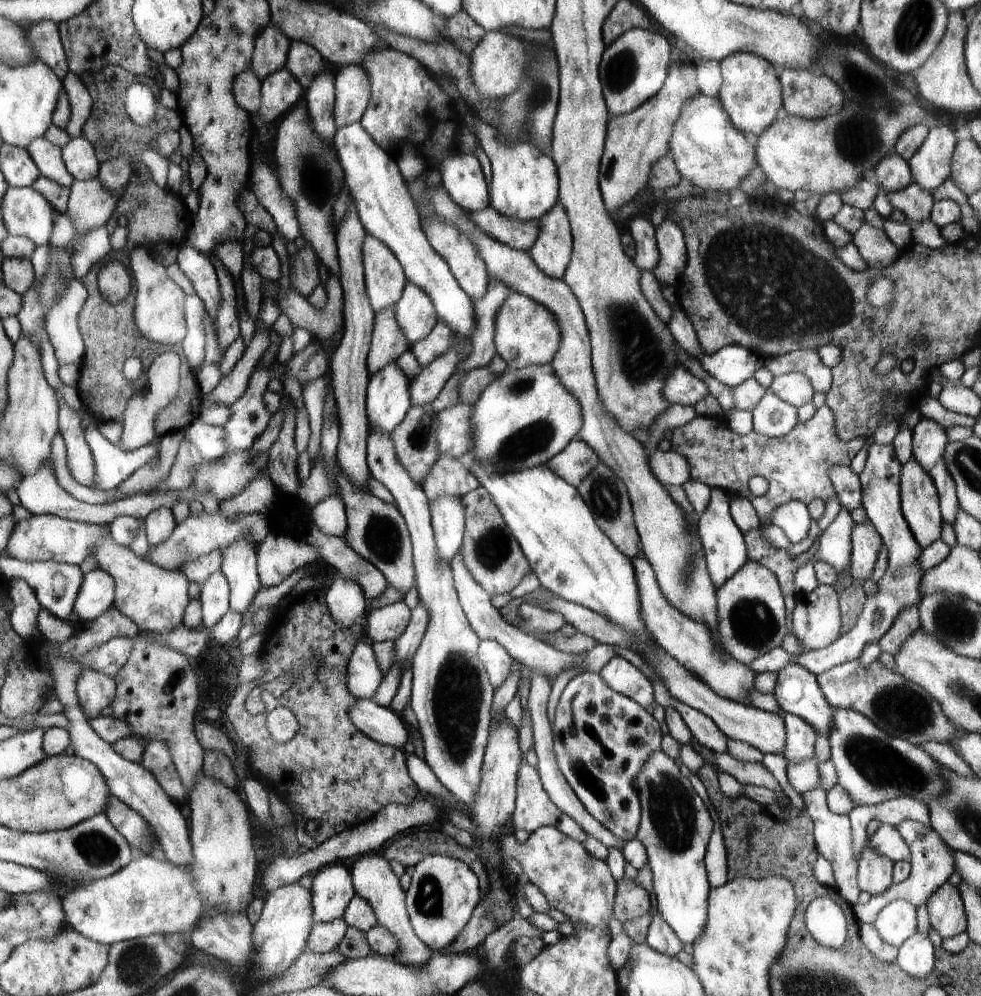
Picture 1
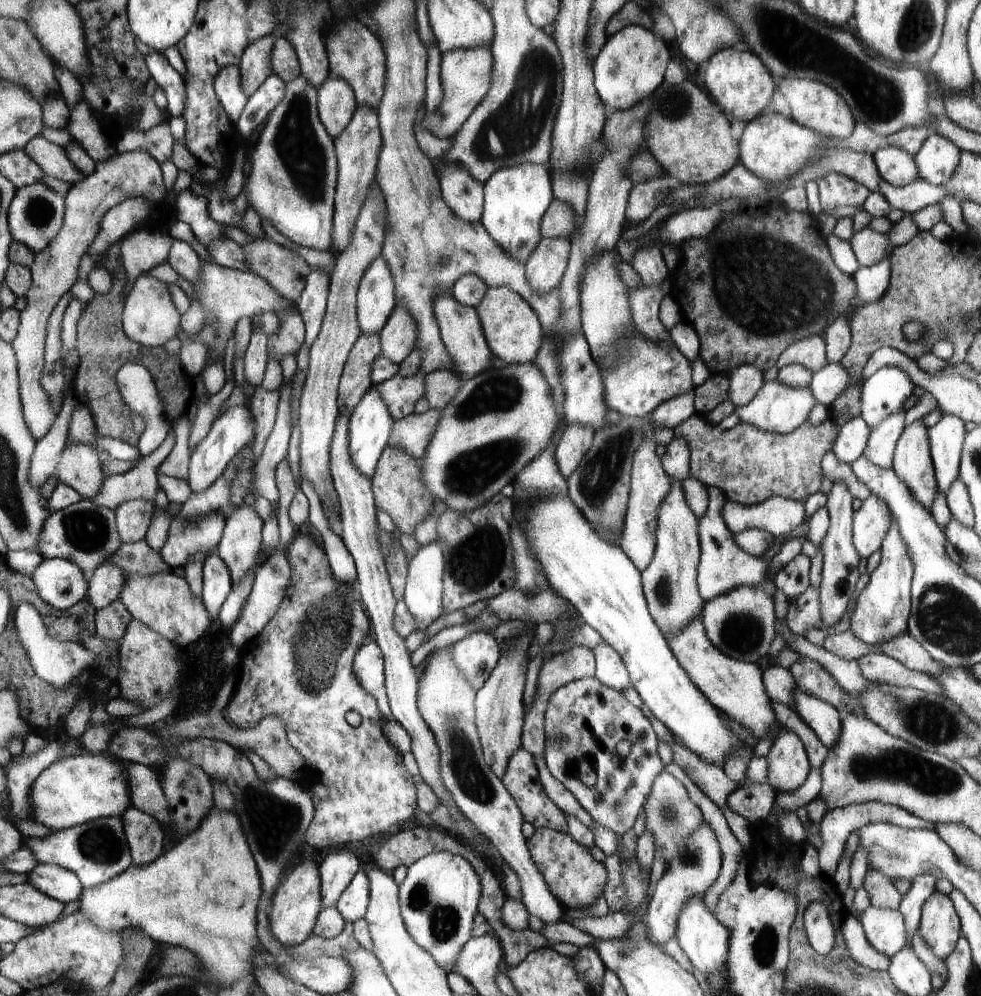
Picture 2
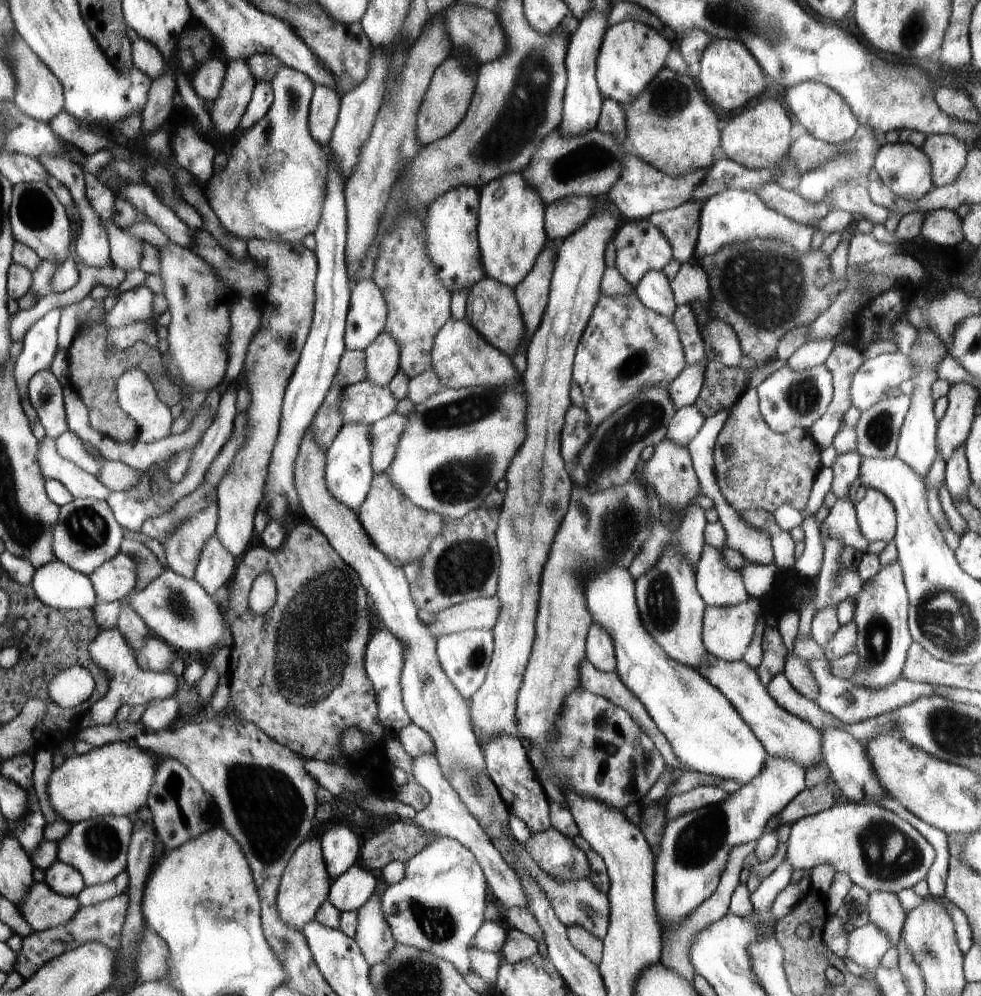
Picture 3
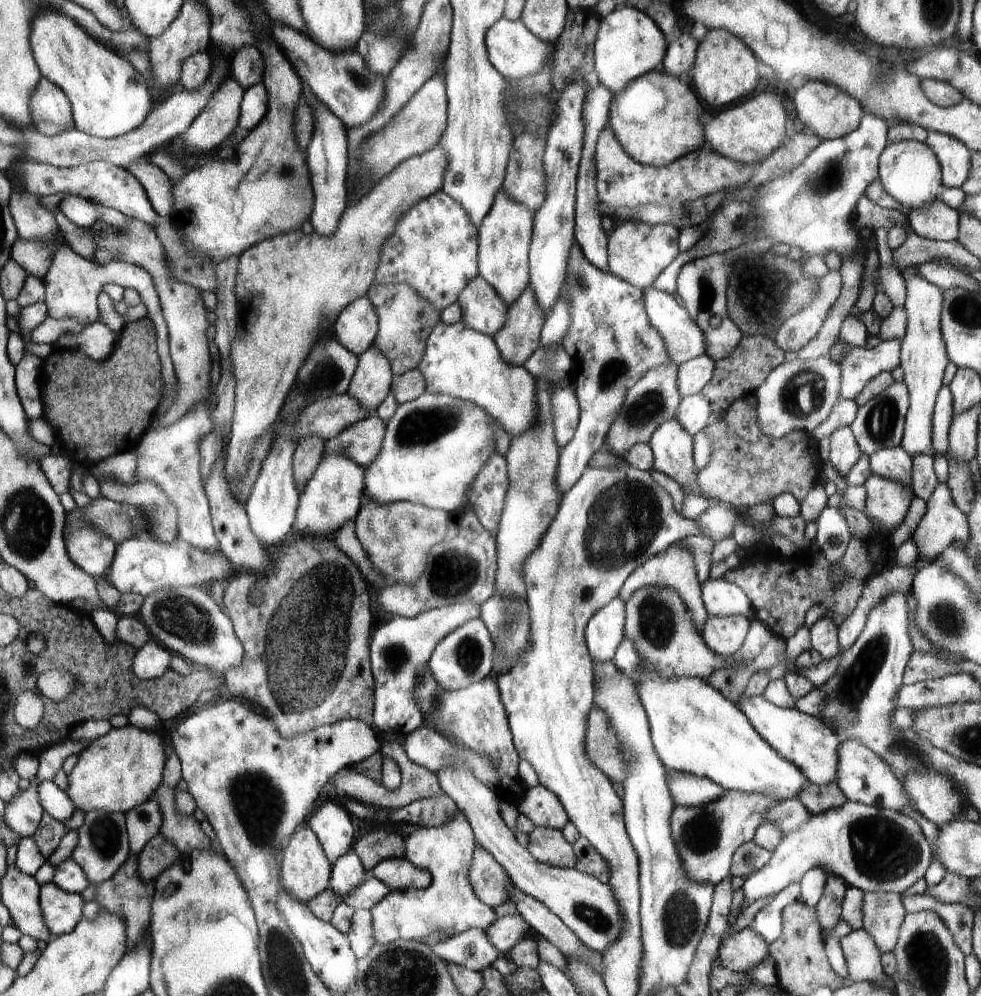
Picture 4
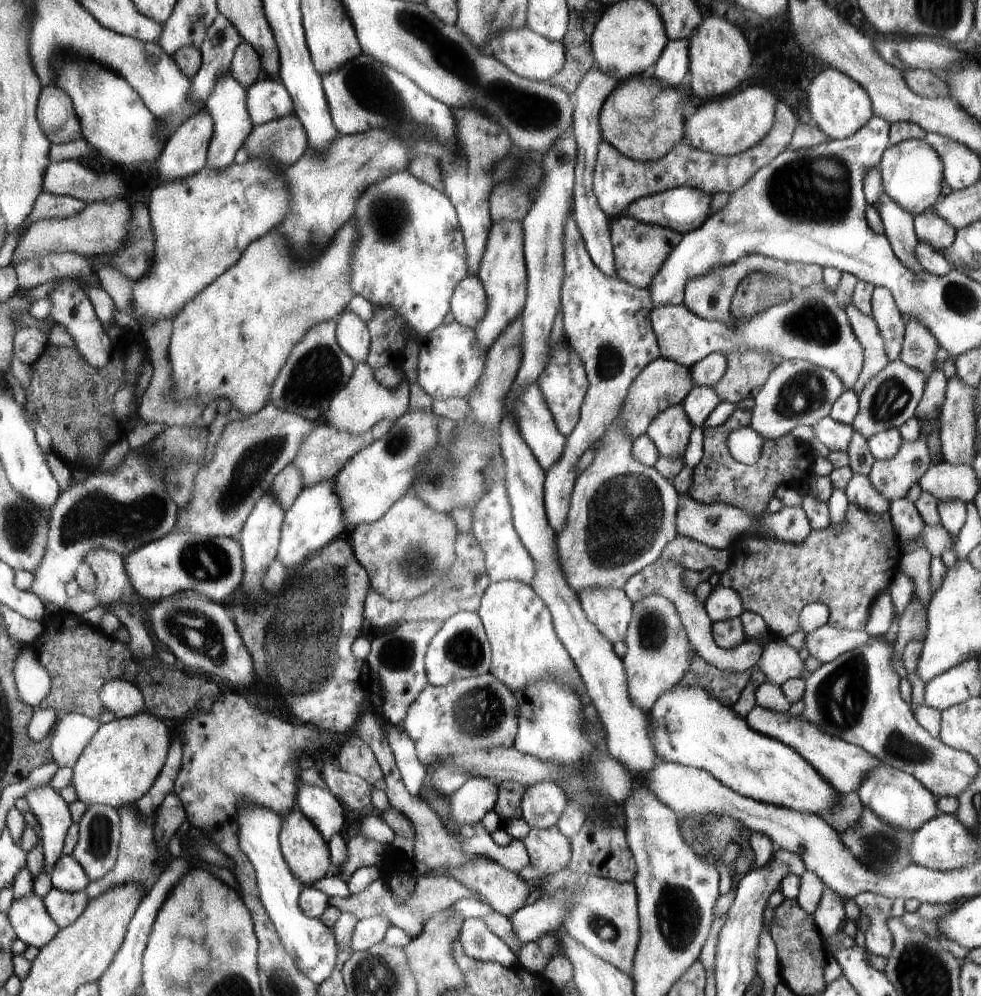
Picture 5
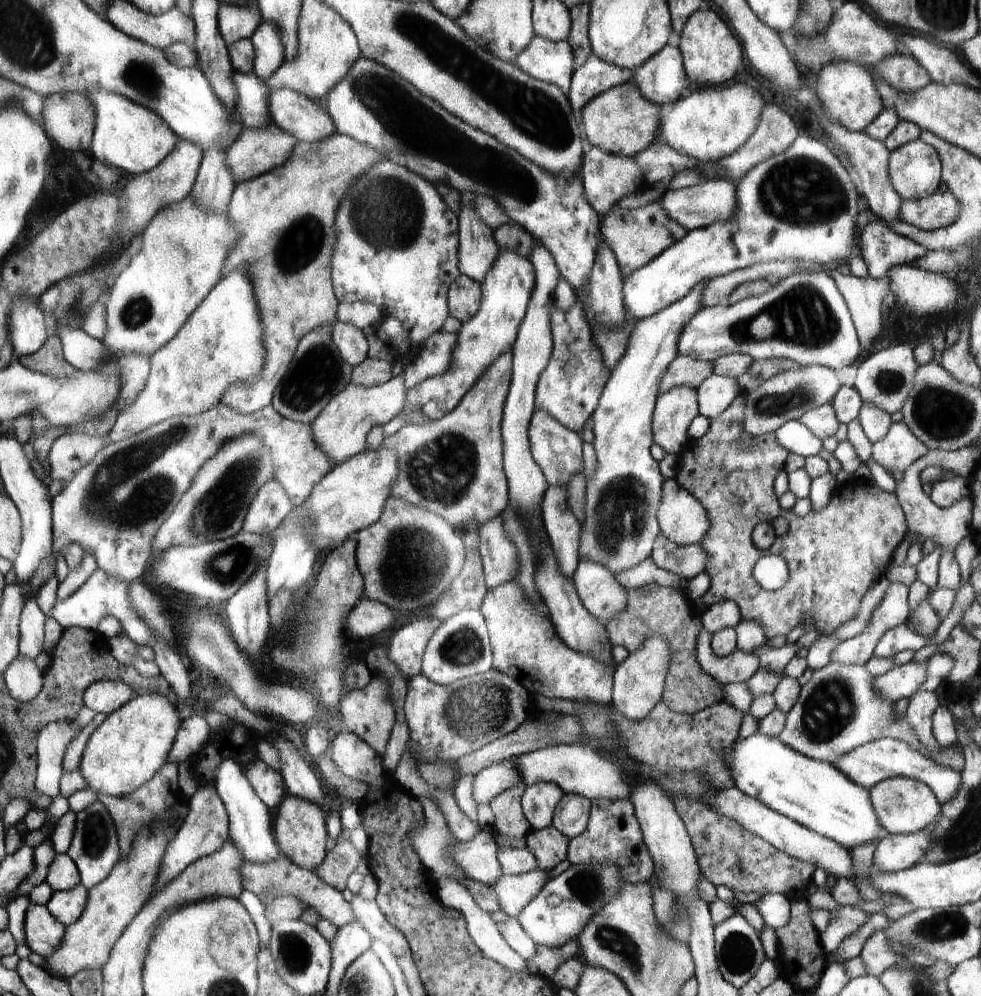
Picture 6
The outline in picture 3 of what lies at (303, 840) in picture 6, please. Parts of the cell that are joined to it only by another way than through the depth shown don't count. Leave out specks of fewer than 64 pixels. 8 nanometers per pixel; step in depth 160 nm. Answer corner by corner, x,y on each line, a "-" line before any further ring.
314,836
299,846
287,868
284,869
278,894
280,918
288,923
288,926
301,932
303,926
315,920
323,902
328,898
328,890
330,890
330,880
328,880
326,859
323,857
322,842

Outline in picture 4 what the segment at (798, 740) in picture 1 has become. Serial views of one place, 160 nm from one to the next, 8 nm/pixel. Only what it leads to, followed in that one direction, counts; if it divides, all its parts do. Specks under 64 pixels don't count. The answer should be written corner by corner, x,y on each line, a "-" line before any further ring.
724,791
716,800
700,806
675,805
671,818
671,833
675,849
683,862
684,874
696,884
716,886
725,878
731,878
732,859
736,849
750,842
760,825
765,811
779,804
763,794
744,794
740,791

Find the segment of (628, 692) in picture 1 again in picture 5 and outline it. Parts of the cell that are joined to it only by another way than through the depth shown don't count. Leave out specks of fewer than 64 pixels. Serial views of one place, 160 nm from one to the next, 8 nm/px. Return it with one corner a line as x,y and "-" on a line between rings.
592,589
580,598
584,614
613,645
626,640
634,603
623,589

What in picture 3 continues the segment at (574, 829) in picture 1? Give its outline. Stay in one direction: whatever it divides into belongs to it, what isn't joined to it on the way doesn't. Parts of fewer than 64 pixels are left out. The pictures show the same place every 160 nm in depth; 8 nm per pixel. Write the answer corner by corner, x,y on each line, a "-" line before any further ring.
501,735
490,743
482,746
483,754
486,756
485,770
500,790
503,801
507,804
512,815
523,820
533,833
539,833
552,827
550,802
538,779
536,770
531,765
530,754
522,745
518,737

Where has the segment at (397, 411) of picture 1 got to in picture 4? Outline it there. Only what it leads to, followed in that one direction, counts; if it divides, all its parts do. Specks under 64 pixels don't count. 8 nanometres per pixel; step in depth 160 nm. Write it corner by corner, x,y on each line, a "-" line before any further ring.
328,453
307,480
299,496
293,535
322,535
331,538
348,519
357,516
365,499
365,468
342,453

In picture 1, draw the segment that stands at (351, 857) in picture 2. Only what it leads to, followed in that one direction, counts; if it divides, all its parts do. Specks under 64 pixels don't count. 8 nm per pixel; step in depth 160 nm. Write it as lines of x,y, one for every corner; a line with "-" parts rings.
347,863
324,866
314,876
312,888
312,915
315,924
330,923
342,918
348,902
356,890

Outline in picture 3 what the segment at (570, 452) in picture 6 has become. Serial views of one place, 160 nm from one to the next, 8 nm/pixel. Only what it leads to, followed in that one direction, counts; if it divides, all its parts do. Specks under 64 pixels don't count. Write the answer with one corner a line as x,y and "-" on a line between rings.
451,317
435,338
431,368
436,371
443,388
461,389
473,386
517,385
522,383
513,359
493,347
466,318

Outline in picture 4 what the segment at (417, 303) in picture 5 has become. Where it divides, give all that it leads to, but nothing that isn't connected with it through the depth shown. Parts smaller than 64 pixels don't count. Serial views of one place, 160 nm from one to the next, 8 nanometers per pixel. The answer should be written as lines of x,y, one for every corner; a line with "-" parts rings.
438,192
403,215
395,234
383,245
375,283
407,282
442,312
448,305
458,302
463,290
478,276
479,227
456,199

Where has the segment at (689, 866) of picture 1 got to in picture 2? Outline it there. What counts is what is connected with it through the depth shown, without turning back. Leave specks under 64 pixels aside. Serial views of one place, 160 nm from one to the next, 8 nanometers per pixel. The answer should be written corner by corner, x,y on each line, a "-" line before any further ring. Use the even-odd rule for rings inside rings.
663,766
662,772
652,782
651,794
643,810
646,812
645,829
652,834
654,847
662,854
666,866
672,862
672,858
677,858
690,834
698,835
702,832
702,822
705,822
700,808
690,800
684,784
674,778
666,766
-
694,896
688,902
684,902
684,908
680,910
676,938
680,944
680,949
688,956
692,966
703,975
710,976
726,964
728,946
731,940
730,928
719,922
713,912
706,908
703,896

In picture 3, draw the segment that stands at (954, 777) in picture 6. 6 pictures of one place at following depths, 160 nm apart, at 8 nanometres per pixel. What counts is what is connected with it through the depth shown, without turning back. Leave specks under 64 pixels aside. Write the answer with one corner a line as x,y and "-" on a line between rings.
709,654
707,661
698,665
696,670
720,690
732,703
732,706
739,711
740,718
743,718
743,721
754,731
756,738
763,743
766,754
792,759
800,763
806,770
823,760
823,735
821,732
811,723
784,710
771,697
756,668
742,660
725,661
716,655

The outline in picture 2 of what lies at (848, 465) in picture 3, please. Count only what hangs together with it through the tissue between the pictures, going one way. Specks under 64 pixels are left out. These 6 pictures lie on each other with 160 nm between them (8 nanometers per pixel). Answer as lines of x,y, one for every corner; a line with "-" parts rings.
833,484
830,494
828,494
828,515
830,516
829,528
826,537
822,540
822,584
820,588
809,586
797,599
787,602
788,613
786,614
786,624
788,628
806,637
806,632
810,628
828,630
833,625
840,622
847,610
848,603
854,593
856,583
860,578
858,567
861,557
858,555
853,544
853,502
855,499
850,494
850,490
842,484

